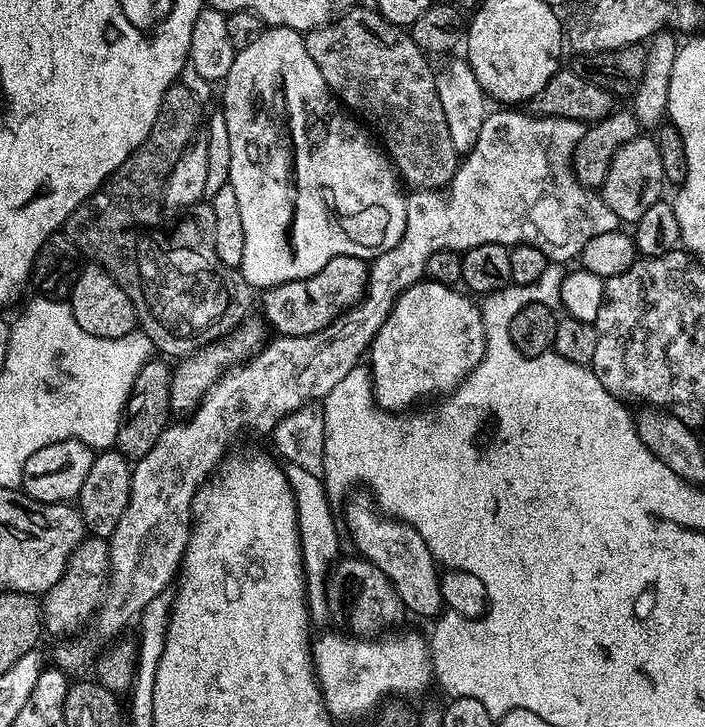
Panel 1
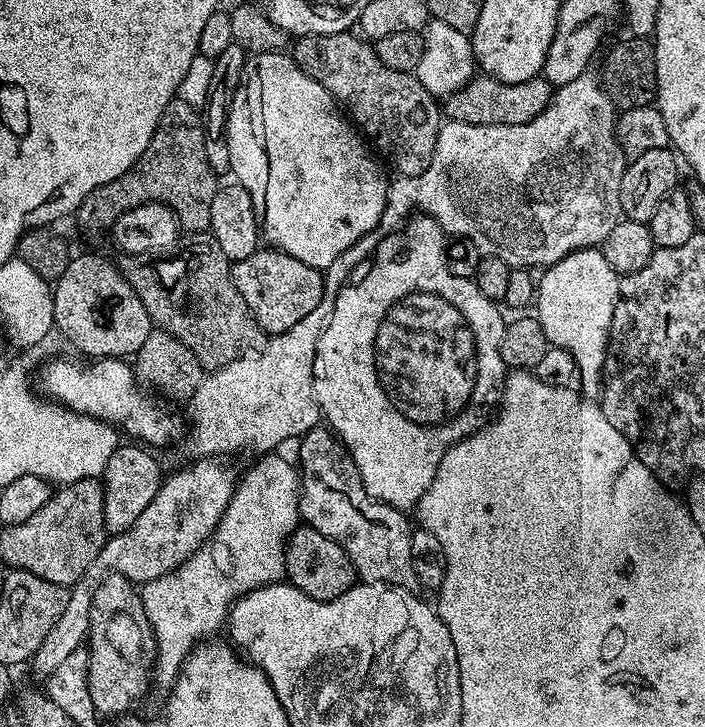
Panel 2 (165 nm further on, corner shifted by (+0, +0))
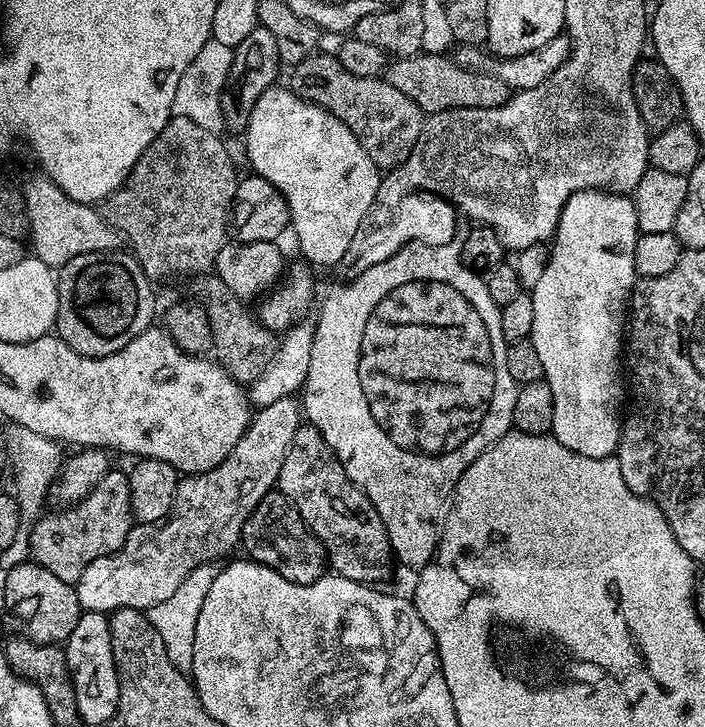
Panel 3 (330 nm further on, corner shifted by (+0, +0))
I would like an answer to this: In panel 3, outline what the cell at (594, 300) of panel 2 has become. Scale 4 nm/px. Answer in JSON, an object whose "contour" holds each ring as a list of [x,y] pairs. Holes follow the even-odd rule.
{"contour":[[[593,190],[590,192],[576,192],[566,202],[566,206],[560,215],[560,221],[556,227],[556,235],[551,241],[552,253],[536,280],[536,285],[530,288],[530,295],[534,302],[534,326],[532,327],[531,341],[534,350],[538,350],[538,358],[542,361],[544,380],[550,386],[553,395],[553,424],[551,435],[556,437],[566,450],[577,452],[586,457],[599,460],[611,457],[616,447],[620,445],[620,425],[622,423],[622,401],[626,396],[626,388],[622,383],[622,345],[626,340],[626,317],[630,312],[632,293],[638,283],[636,267],[634,266],[634,246],[637,233],[635,231],[624,233],[624,216],[631,217],[634,212],[634,204],[631,199],[620,194],[613,194],[607,190]]]}

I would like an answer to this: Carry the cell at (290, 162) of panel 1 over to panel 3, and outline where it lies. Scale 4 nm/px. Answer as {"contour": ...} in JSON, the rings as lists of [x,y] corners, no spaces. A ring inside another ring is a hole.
{"contour":[[[273,86],[266,89],[255,102],[249,122],[242,139],[248,160],[252,163],[251,171],[257,176],[266,178],[284,195],[288,204],[290,232],[296,235],[299,254],[309,265],[339,265],[349,249],[354,232],[366,218],[366,210],[374,202],[374,194],[378,194],[378,186],[382,175],[381,169],[362,150],[362,142],[354,138],[352,131],[332,112],[322,106],[304,100],[291,87]]]}

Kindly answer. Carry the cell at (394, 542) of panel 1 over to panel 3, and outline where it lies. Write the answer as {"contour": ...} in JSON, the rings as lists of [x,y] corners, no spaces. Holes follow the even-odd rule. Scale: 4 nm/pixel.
{"contour":[[[307,422],[301,423],[300,429],[294,434],[294,442],[290,442],[286,462],[282,462],[278,490],[296,507],[308,531],[316,535],[318,542],[322,542],[327,567],[335,575],[357,580],[359,584],[376,586],[381,583],[379,580],[384,580],[391,574],[392,564],[394,565],[392,547],[378,510],[374,510],[363,488],[357,488],[352,483],[342,462],[338,462],[334,450],[330,450],[330,446],[324,440],[324,435]]]}

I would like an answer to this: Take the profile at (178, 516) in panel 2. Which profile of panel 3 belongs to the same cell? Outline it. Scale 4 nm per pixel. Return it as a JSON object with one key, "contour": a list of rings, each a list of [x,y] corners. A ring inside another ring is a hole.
{"contour":[[[287,396],[278,402],[270,402],[270,406],[260,408],[253,415],[248,429],[244,431],[244,437],[238,442],[238,446],[234,446],[234,450],[230,450],[230,454],[218,466],[214,466],[205,472],[188,474],[177,483],[176,486],[176,502],[167,520],[163,521],[159,526],[154,524],[136,524],[130,530],[130,534],[126,538],[126,542],[120,547],[119,552],[112,552],[108,556],[102,558],[94,558],[94,562],[90,562],[90,566],[86,566],[86,570],[82,570],[82,574],[76,580],[75,587],[78,596],[78,602],[81,609],[86,612],[103,612],[111,614],[117,608],[139,608],[141,610],[149,610],[159,603],[164,603],[178,586],[182,585],[183,579],[196,567],[209,562],[219,561],[219,556],[224,556],[232,547],[240,544],[240,535],[242,534],[242,526],[246,522],[246,518],[254,510],[254,506],[258,506],[258,502],[262,502],[262,498],[266,498],[266,494],[273,491],[280,483],[280,475],[282,474],[282,462],[286,462],[286,454],[290,450],[290,442],[294,442],[294,434],[300,429],[302,423],[302,404],[299,399]]]}

